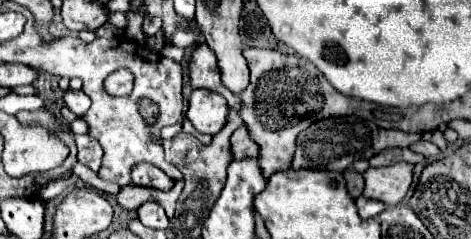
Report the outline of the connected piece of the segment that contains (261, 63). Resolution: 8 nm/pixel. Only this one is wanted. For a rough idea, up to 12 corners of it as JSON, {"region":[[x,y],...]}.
{"region":[[198,44],[192,88],[222,94],[260,144],[288,170],[298,134],[366,110],[300,56],[246,48],[250,84],[232,96]]}

